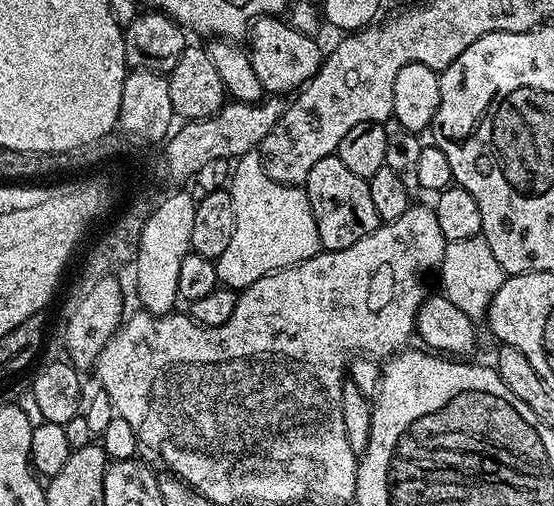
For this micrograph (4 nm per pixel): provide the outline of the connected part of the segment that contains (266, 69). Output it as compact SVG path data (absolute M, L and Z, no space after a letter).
M278 16L258 17L250 26L249 40L248 53L252 69L256 72L266 94L297 93L318 73L318 68L324 59L324 48L322 52L315 37L300 34L300 30L296 30Z

